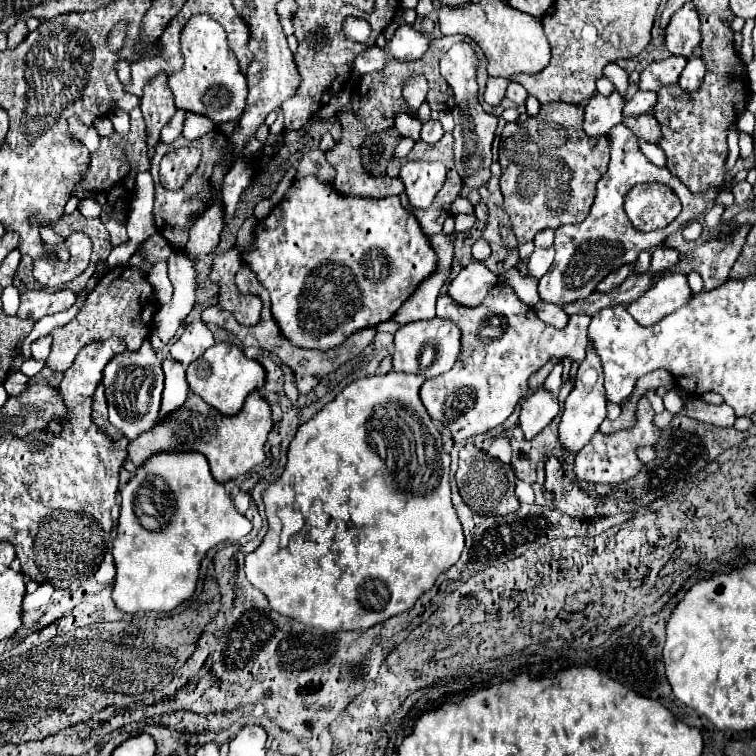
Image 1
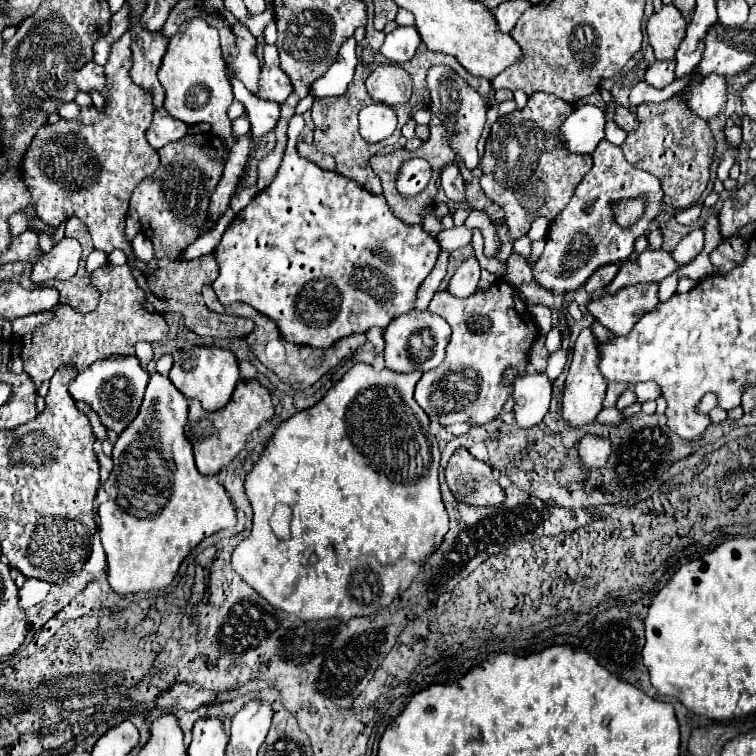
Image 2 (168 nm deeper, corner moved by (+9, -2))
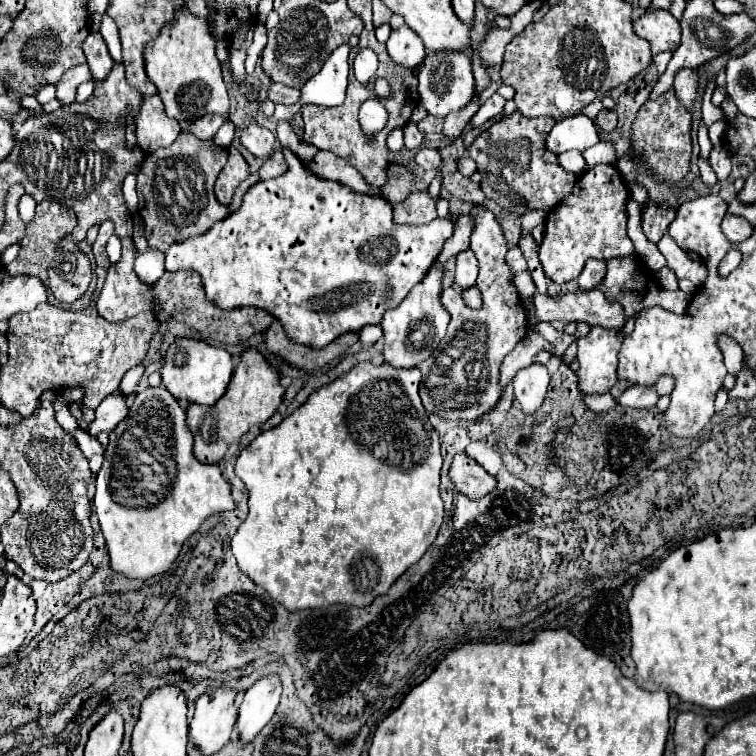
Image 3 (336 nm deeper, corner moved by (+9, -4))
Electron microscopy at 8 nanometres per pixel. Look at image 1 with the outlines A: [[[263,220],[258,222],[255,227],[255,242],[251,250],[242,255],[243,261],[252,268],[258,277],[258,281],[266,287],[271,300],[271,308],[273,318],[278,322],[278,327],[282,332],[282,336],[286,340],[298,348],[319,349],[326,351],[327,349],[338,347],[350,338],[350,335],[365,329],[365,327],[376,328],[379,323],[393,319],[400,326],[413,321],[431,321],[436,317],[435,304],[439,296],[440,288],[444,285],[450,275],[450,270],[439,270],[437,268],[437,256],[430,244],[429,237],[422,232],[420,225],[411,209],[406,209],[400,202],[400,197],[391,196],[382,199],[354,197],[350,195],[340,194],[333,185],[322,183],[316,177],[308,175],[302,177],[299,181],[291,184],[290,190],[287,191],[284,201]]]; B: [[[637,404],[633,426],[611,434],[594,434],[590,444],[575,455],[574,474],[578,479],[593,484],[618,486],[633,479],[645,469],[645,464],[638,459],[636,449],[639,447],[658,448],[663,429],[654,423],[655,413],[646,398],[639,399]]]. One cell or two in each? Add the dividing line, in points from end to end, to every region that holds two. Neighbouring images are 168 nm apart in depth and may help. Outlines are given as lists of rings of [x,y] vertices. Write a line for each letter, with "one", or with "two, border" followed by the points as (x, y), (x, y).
A: two, border (435, 272), (430, 274), (415, 288), (413, 293), (393, 314), (393, 318)
B: one

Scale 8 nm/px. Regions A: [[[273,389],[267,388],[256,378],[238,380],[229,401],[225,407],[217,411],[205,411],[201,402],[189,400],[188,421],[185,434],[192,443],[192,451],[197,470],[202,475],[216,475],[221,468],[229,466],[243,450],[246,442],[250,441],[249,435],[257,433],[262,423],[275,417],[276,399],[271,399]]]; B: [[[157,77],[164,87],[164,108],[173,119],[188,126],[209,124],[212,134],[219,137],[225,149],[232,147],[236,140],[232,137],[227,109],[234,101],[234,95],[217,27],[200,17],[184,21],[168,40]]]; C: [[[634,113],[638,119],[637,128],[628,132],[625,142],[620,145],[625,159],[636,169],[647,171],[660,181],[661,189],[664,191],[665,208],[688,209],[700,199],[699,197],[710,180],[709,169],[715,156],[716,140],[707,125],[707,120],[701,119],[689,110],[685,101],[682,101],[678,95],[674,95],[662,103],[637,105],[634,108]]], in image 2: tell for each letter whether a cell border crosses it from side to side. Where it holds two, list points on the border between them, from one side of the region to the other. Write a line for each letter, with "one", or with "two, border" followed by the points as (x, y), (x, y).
A: one
B: one
C: one

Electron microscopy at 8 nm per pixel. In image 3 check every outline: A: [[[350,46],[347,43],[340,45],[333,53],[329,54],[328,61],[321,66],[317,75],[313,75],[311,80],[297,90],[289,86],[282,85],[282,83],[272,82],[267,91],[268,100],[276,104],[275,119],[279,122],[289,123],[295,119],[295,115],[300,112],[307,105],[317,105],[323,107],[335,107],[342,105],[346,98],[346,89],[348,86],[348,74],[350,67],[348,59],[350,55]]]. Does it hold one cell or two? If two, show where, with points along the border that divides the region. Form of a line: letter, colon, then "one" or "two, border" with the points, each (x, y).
A: two, border (300, 90), (300, 96), (291, 104), (276, 104)

